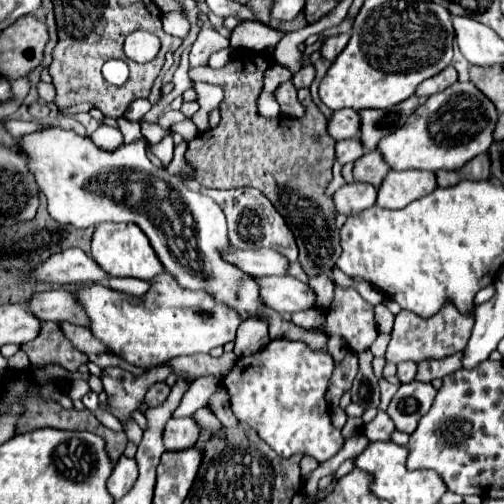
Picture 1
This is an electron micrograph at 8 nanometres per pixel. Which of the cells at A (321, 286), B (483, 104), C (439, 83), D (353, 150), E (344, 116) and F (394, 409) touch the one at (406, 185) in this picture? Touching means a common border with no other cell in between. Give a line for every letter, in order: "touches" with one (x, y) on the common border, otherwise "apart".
A: apart
B: touches (412, 169)
C: apart
D: apart
E: apart
F: apart

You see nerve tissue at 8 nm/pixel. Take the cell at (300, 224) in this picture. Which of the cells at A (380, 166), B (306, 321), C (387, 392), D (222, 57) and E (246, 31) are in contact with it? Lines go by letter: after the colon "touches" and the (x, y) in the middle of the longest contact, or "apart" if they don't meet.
A: apart
B: apart
C: apart
D: touches (224, 65)
E: touches (248, 48)

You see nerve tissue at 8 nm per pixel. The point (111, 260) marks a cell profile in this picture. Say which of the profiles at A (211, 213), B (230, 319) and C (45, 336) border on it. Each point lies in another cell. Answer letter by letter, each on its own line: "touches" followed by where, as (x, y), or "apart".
A: touches (142, 232)
B: touches (156, 275)
C: apart

